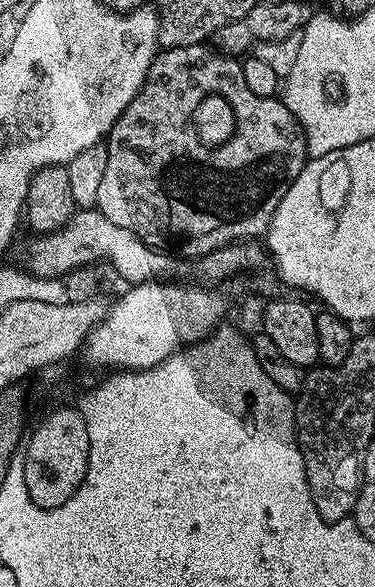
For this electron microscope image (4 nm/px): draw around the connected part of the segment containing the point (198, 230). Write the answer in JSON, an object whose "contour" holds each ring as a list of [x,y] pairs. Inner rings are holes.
{"contour":[[[201,43],[159,50],[148,69],[146,84],[136,93],[128,109],[124,109],[124,113],[106,136],[104,146],[108,153],[108,165],[104,168],[96,209],[104,217],[108,217],[112,225],[120,225],[120,229],[136,233],[136,237],[140,237],[140,241],[144,241],[149,247],[165,249],[182,257],[201,257],[221,247],[228,247],[231,243],[265,236],[276,213],[276,205],[284,201],[288,185],[292,185],[292,181],[300,177],[308,161],[305,133],[283,100],[278,97],[256,97],[256,93],[248,89],[244,81],[244,69],[235,56]],[[208,91],[228,95],[236,115],[230,135],[222,139],[222,149],[212,155],[212,163],[218,169],[222,167],[228,173],[232,171],[236,179],[214,179],[214,187],[206,185],[206,173],[186,173],[186,139],[180,139],[180,131],[184,131],[180,129],[180,115],[194,115],[196,101]]]}

